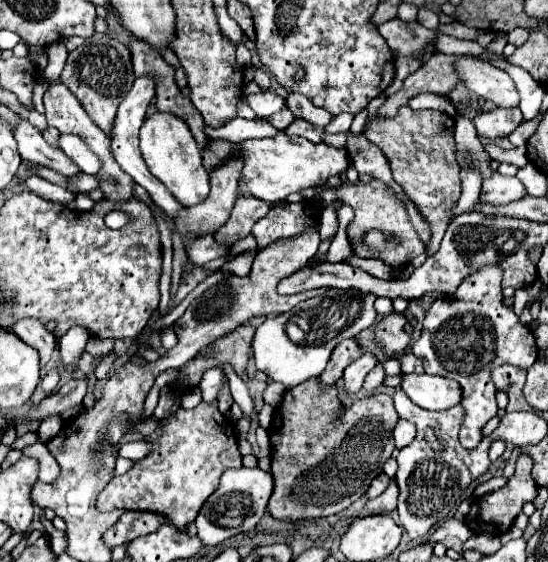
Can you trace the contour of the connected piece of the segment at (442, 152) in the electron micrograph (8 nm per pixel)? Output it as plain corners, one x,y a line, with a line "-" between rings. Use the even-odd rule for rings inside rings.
386,93
371,100
367,105
367,127
363,135
385,153
389,159
393,179
401,185
405,195
415,203
419,215
425,219
431,231
431,241
427,243
427,255
439,251
441,239
447,231
447,225
453,219
455,203
461,195
459,181
459,163
455,159
455,119
439,111
413,111
409,105
403,105
395,117
379,117
377,109
387,99

